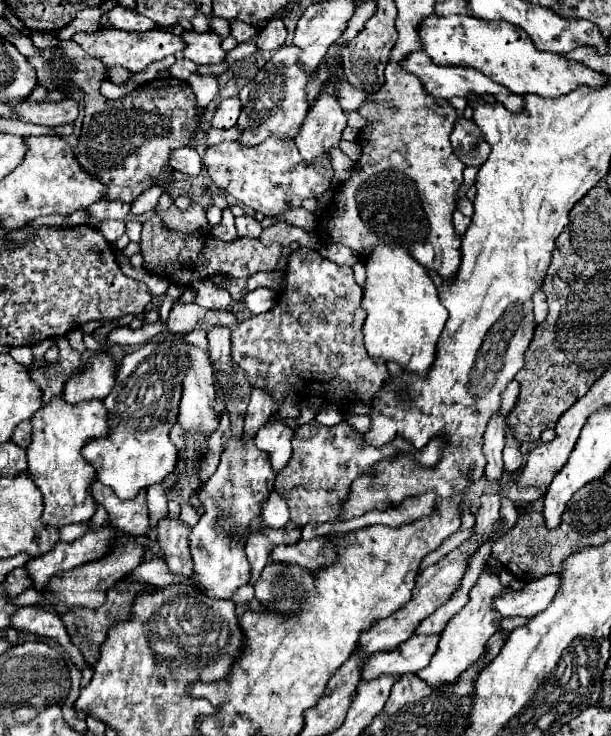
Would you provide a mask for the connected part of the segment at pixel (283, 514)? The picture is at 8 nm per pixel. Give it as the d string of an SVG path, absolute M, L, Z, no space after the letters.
M272 491L272 497L268 497L268 501L264 503L262 521L274 529L280 529L286 525L286 521L290 521L288 505L284 505L284 499L280 497L280 493Z

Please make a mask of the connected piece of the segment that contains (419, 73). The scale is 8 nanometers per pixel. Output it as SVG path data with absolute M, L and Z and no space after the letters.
M418 51L418 53L412 53L408 59L404 59L404 69L408 69L410 73L414 73L422 83L424 83L424 89L432 95L432 97L442 97L442 99L452 99L452 97L470 97L470 95L494 95L494 99L502 105L508 107L508 111L512 113L520 113L524 109L524 97L516 97L514 93L508 93L508 89L504 89L502 85L496 85L492 79L484 77L482 73L476 73L476 69L456 69L456 67L440 67L436 65L428 53L424 51Z

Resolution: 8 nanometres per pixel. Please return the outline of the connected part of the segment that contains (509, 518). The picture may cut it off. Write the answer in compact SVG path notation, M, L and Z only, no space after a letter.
M501 498L499 513L504 520L504 532L506 532L515 525L519 513L514 504L507 498Z

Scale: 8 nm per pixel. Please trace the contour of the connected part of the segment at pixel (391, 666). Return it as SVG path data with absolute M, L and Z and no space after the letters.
M414 635L394 653L376 653L376 657L368 659L364 667L362 679L376 679L380 675L404 675L418 673L424 669L438 649L440 635Z

